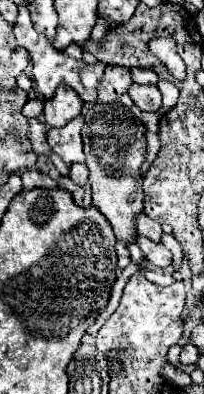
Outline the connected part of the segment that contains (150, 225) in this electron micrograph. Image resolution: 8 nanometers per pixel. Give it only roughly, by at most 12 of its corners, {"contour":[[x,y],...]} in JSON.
{"contour":[[144,213],[136,215],[136,231],[160,241],[160,225]]}

